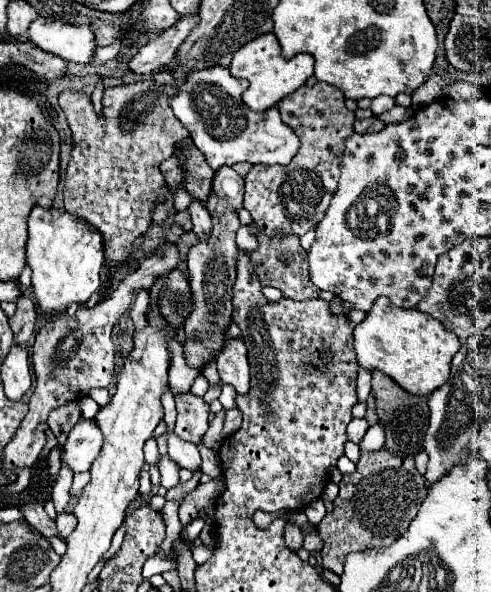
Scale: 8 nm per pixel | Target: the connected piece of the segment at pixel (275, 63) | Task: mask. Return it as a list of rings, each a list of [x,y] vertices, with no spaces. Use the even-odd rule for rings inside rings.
[[[265,33],[257,39],[253,39],[251,43],[243,45],[239,51],[235,51],[229,71],[233,77],[249,81],[249,89],[243,93],[243,101],[249,109],[261,113],[261,111],[267,111],[269,107],[277,105],[289,93],[297,91],[313,75],[313,57],[307,53],[301,53],[287,61],[281,55],[277,37],[273,33]]]

